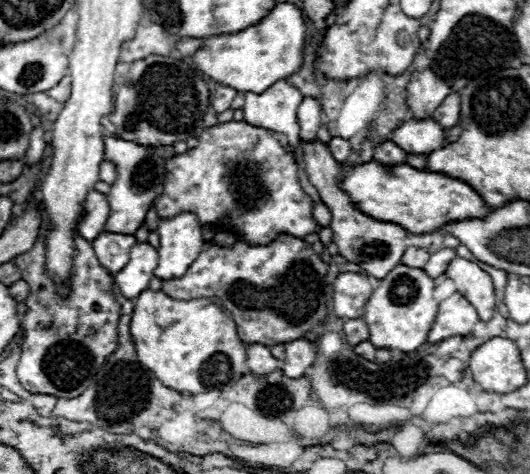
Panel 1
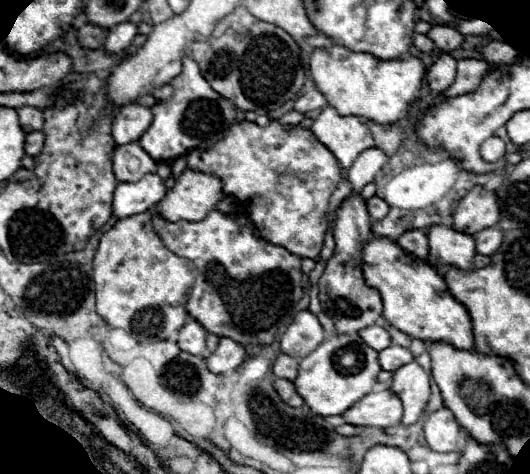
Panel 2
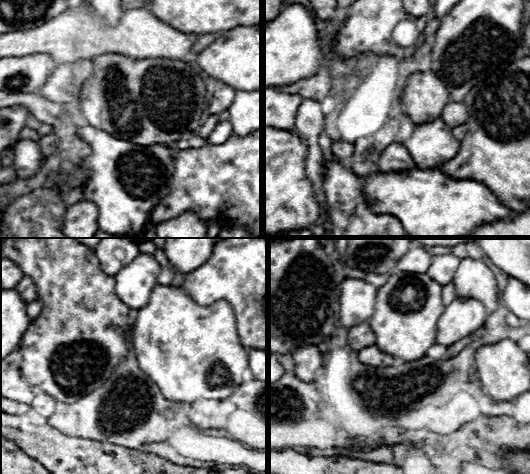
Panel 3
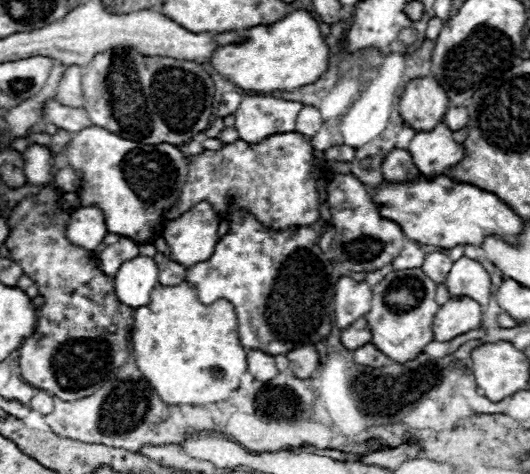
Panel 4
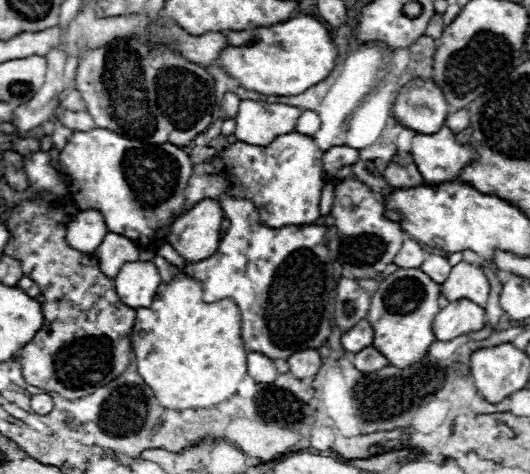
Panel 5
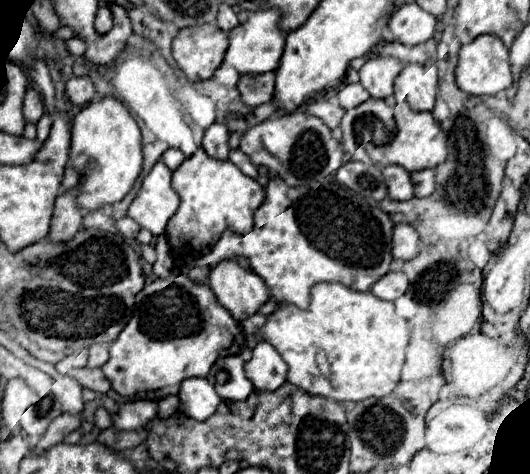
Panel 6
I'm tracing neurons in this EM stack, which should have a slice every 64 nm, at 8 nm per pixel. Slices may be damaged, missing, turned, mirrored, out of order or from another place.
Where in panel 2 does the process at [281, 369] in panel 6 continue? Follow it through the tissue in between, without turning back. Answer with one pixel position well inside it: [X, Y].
[130, 199]

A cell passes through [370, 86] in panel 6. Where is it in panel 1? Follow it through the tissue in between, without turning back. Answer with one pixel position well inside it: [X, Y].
[472, 281]

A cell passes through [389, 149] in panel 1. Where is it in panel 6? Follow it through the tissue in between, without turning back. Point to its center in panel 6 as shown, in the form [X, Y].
[254, 90]

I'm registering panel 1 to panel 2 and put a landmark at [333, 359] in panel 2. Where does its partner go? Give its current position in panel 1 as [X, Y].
[390, 300]

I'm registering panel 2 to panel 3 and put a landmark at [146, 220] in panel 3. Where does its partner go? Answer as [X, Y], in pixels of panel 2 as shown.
[182, 160]

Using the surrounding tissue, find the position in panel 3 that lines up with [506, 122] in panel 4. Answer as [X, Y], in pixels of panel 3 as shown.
[506, 119]

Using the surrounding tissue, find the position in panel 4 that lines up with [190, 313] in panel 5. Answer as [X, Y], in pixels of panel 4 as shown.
[190, 313]

